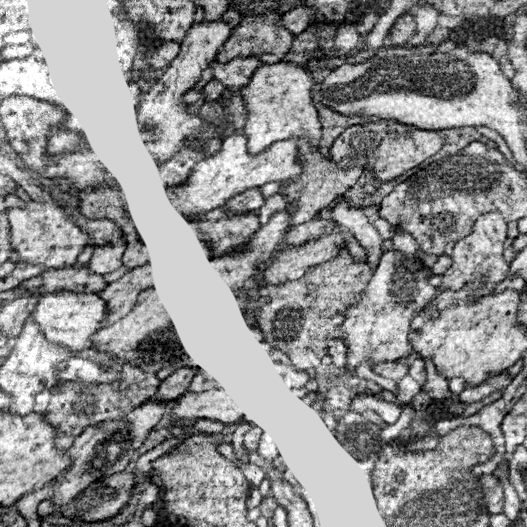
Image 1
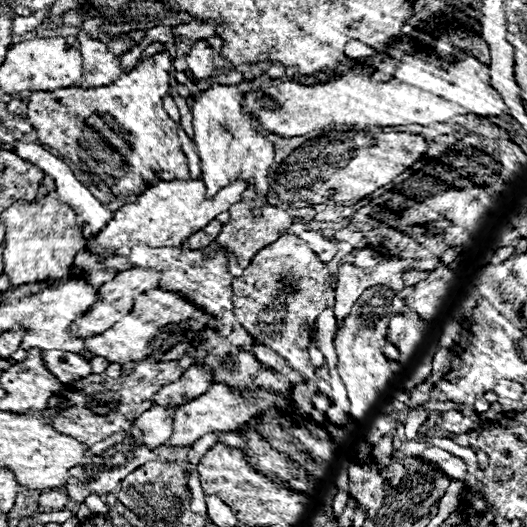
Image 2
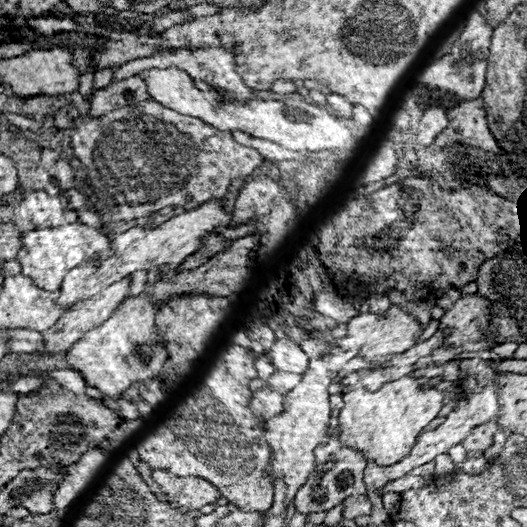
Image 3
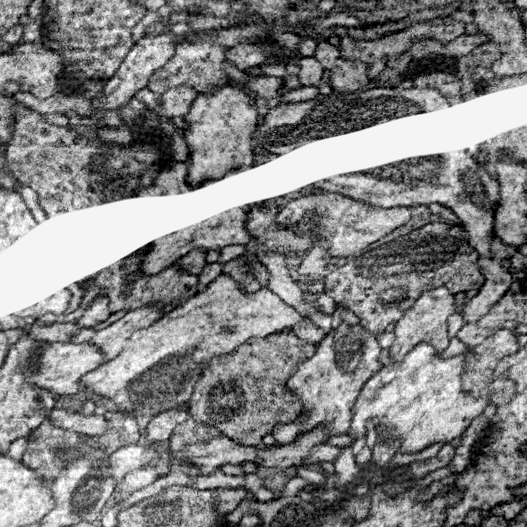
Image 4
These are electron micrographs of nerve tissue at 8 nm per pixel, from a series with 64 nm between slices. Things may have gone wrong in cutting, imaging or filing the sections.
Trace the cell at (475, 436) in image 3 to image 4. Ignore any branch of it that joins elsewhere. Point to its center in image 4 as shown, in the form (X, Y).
(505, 510)

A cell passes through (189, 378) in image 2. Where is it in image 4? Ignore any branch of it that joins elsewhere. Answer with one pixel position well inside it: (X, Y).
(160, 430)

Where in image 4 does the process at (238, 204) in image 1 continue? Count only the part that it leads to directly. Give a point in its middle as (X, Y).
(194, 263)

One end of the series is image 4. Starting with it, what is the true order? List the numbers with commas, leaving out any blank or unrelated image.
4, 1, 2, 3

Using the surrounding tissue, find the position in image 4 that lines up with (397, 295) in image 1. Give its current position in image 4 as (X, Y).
(340, 373)

